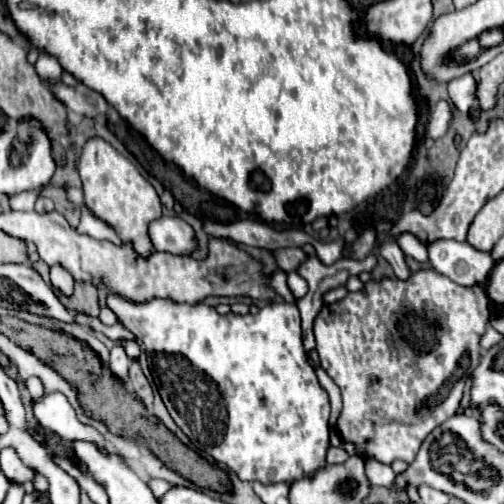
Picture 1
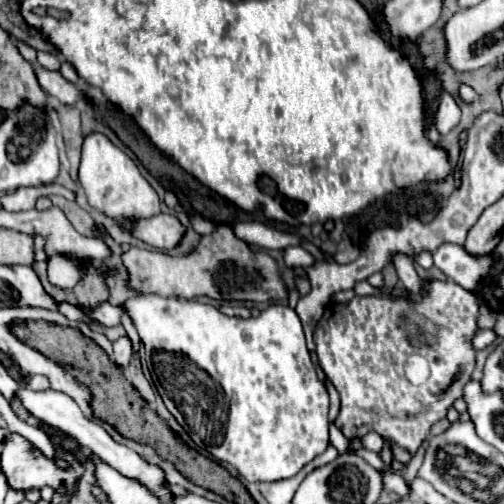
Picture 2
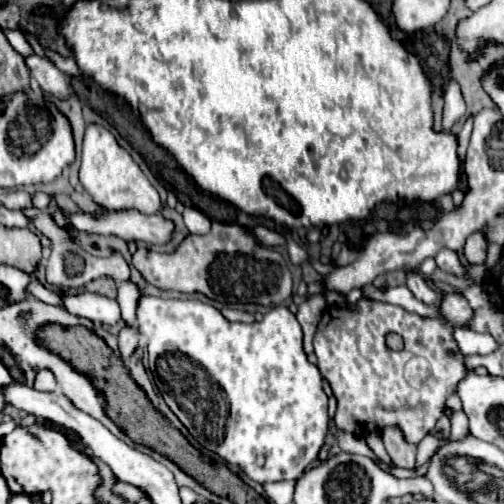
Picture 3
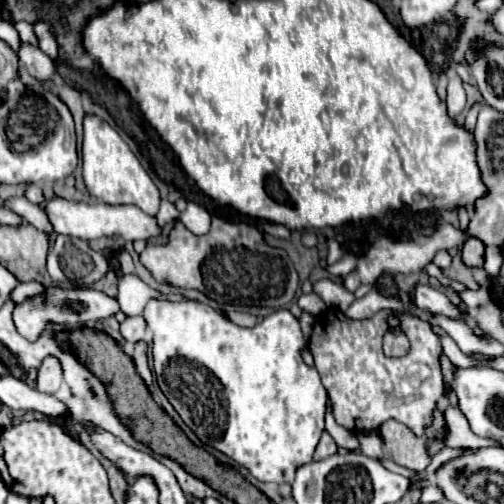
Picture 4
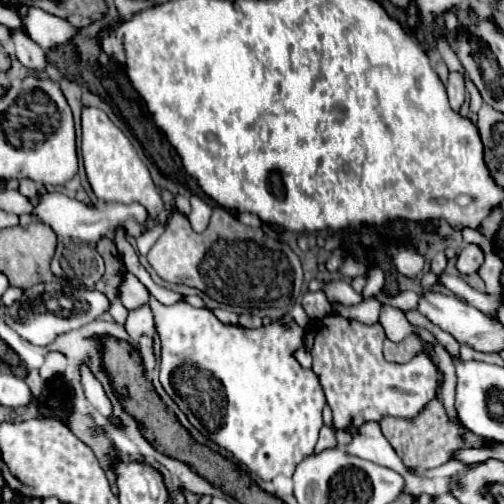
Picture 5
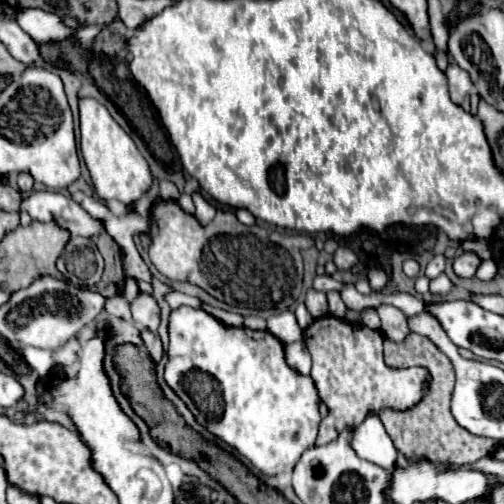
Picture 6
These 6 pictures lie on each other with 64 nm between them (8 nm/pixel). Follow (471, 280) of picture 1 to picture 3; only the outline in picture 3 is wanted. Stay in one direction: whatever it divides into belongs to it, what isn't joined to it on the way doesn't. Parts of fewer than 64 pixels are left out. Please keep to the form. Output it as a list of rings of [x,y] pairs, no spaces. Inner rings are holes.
[[[442,248],[438,254],[436,254],[436,264],[440,270],[446,270],[446,272],[460,272],[460,276],[464,274],[464,266],[460,264],[458,260],[458,254],[454,250],[448,250],[448,248]]]

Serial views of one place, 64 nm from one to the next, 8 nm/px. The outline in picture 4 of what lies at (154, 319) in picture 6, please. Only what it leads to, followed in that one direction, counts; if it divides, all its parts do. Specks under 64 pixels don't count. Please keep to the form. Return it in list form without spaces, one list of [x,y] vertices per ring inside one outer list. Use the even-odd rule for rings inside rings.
[[[144,314],[128,316],[128,318],[120,324],[120,332],[122,332],[122,336],[124,336],[128,342],[144,340],[144,334],[146,334],[146,320],[144,320]]]

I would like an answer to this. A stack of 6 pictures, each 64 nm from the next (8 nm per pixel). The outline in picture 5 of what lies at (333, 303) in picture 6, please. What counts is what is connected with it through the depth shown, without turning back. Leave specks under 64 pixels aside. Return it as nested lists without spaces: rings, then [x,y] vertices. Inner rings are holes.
[[[370,298],[370,300],[364,300],[360,302],[358,306],[342,306],[338,302],[334,302],[334,312],[348,318],[348,320],[358,320],[362,324],[375,324],[379,321],[380,308],[382,304],[376,300],[376,298]]]

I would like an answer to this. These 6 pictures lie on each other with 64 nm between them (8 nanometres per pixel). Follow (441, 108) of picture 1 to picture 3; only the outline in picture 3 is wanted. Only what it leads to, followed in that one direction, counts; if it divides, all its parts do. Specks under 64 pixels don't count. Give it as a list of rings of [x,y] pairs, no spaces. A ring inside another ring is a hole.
[[[450,80],[444,90],[444,112],[442,112],[442,128],[450,130],[458,118],[466,114],[466,102],[462,90],[456,80]]]

